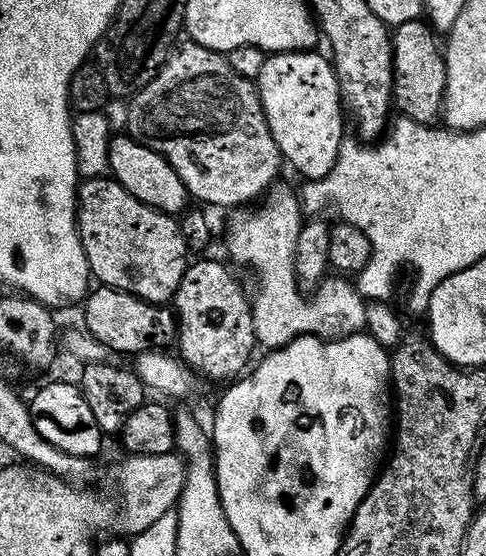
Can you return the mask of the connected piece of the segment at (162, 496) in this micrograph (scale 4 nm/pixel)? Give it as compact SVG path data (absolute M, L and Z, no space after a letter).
M171 451L164 455L148 455L147 453L135 453L123 456L118 470L114 473L114 485L118 488L118 505L126 517L116 518L110 513L106 519L114 522L116 528L122 533L133 535L152 527L164 511L175 508L178 504L178 496L182 494L184 479L186 478L185 460L177 452Z

